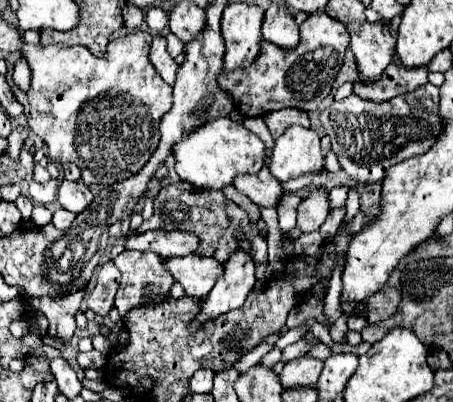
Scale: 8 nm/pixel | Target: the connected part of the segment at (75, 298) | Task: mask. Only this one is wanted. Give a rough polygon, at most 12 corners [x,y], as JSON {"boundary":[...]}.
{"boundary":[[86,290],[64,298],[40,298],[38,314],[50,334],[70,340]]}

